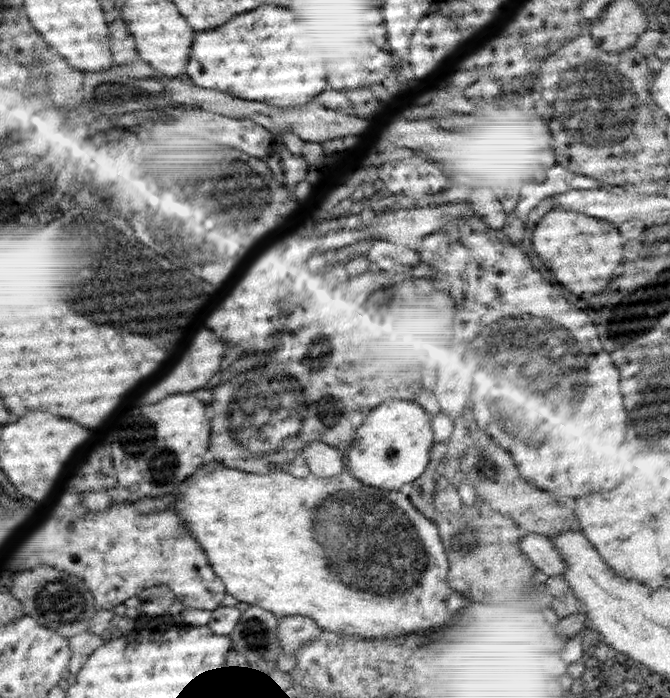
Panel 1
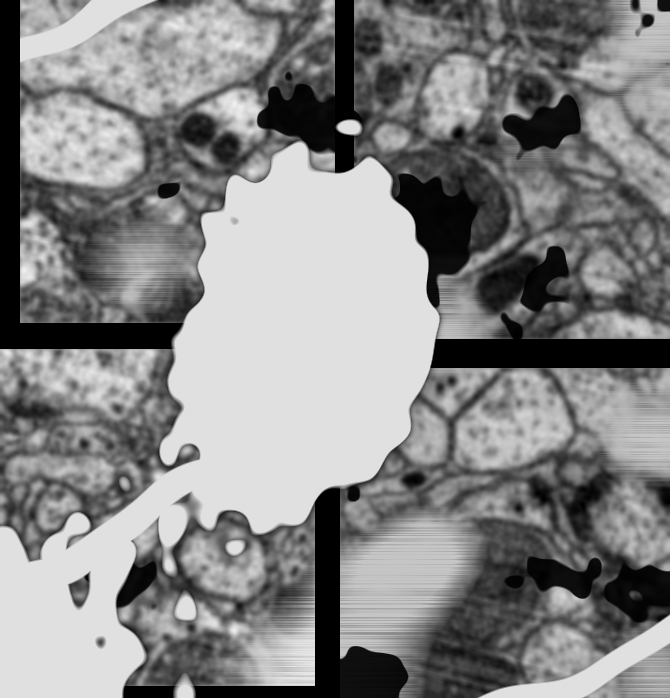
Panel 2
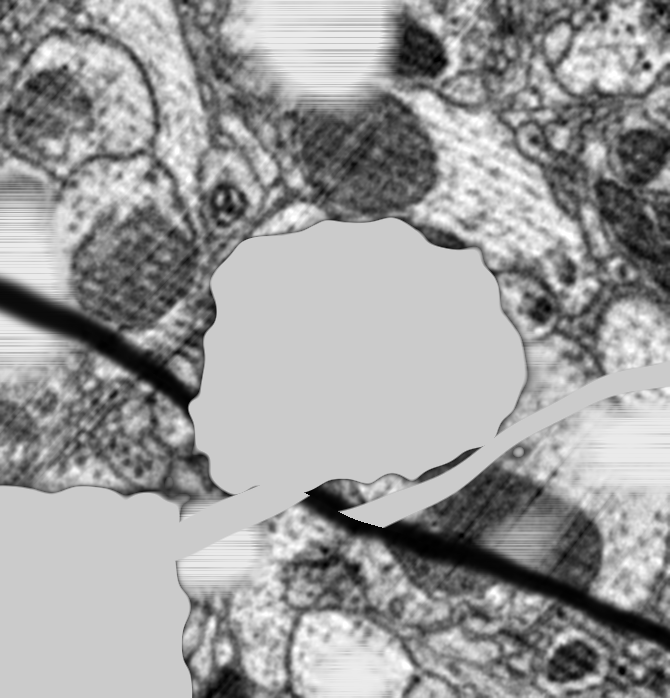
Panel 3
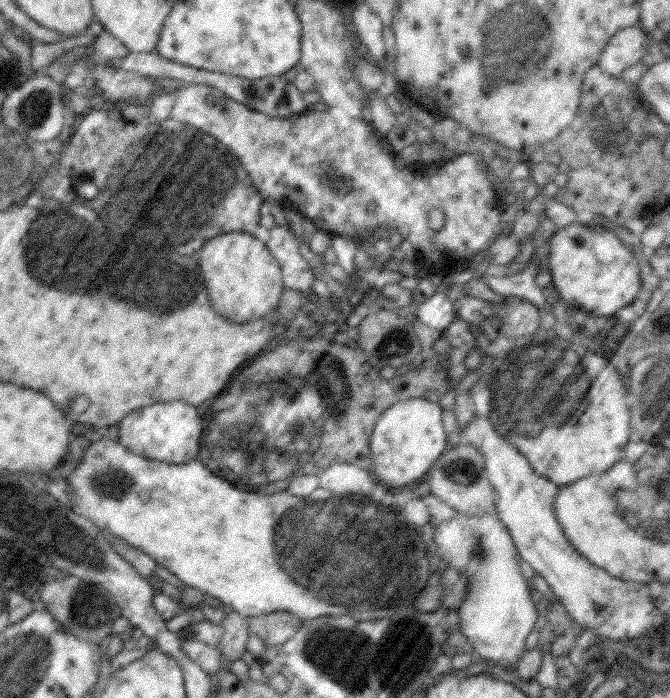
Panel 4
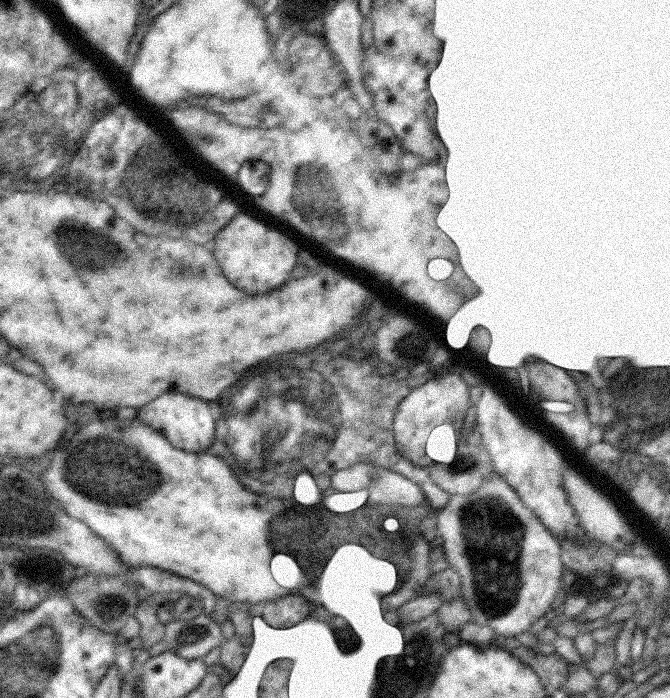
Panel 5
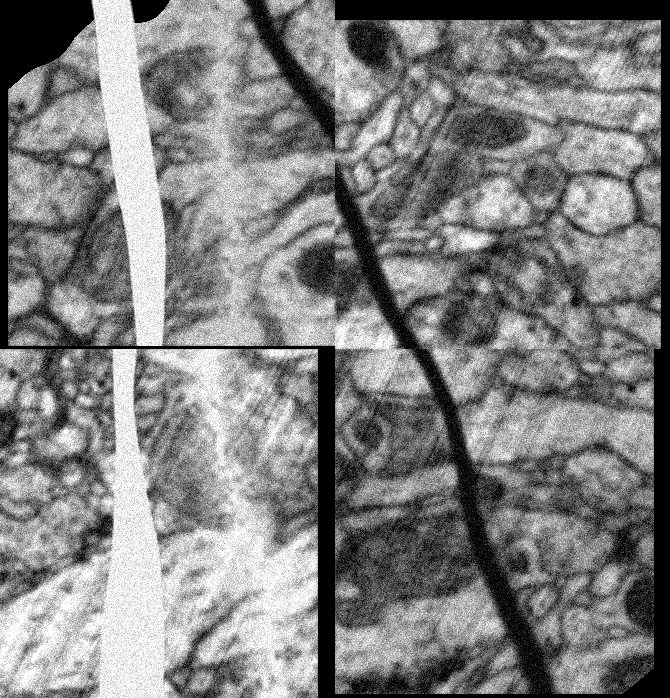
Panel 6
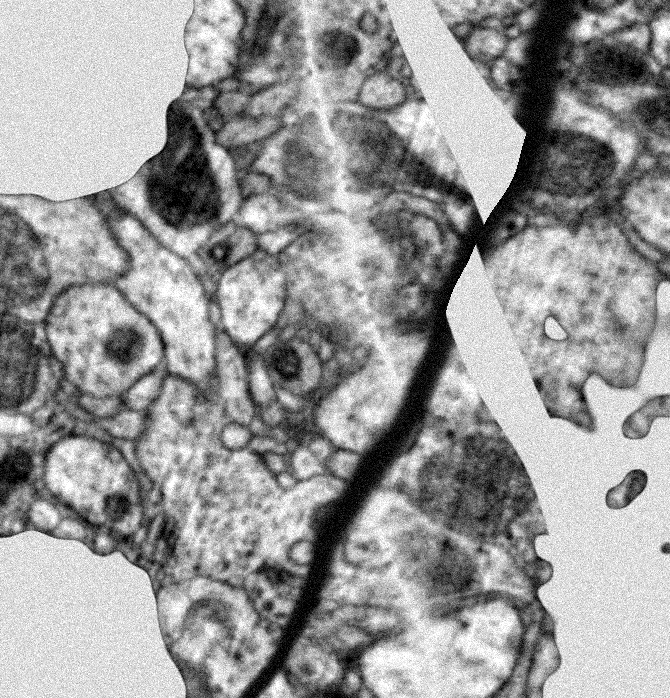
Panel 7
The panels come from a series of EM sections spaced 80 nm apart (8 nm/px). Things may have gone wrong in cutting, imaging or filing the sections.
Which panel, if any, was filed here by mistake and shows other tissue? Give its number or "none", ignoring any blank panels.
6

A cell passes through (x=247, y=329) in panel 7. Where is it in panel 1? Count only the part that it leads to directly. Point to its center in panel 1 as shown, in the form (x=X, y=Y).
(x=393, y=446)

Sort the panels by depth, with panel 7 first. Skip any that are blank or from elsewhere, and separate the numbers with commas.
7, 5, 4, 3, 2, 1

